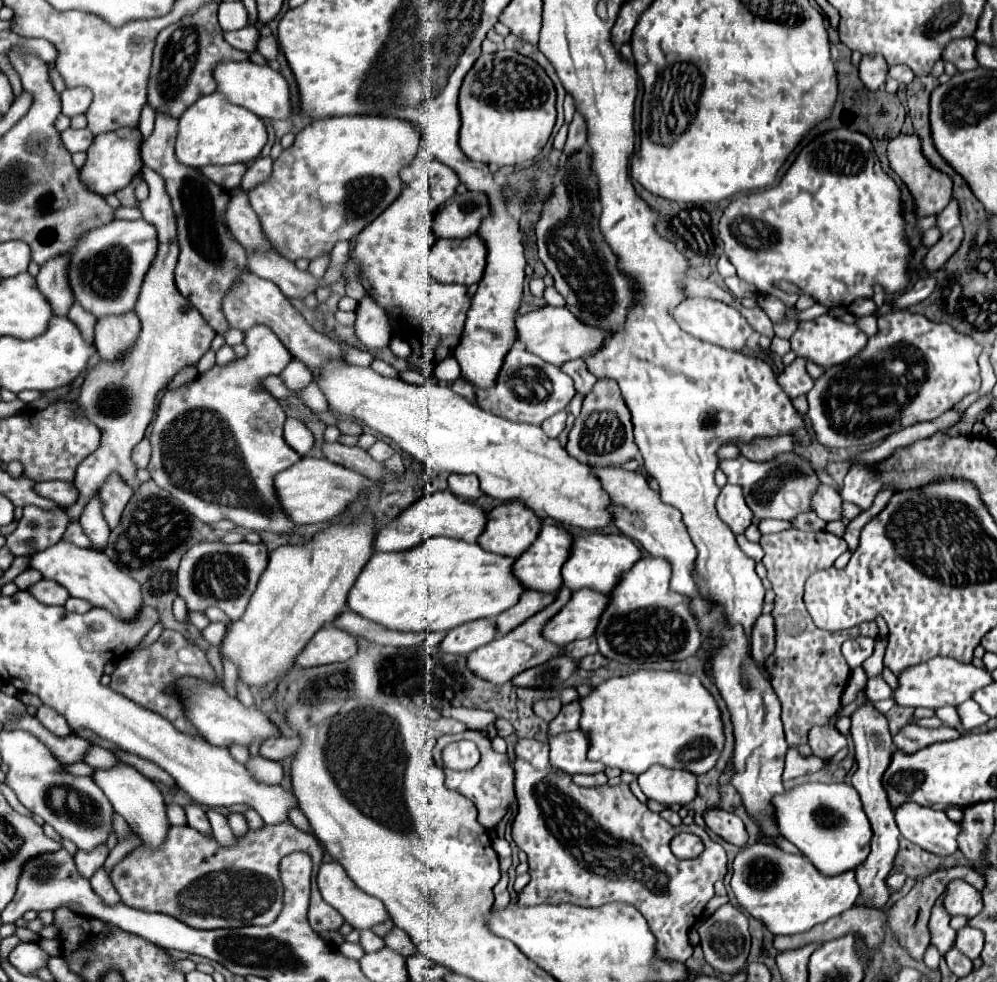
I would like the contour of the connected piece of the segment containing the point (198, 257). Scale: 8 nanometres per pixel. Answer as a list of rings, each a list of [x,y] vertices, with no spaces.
[[[157,114],[155,130],[141,146],[141,158],[143,164],[147,164],[165,178],[165,186],[177,216],[177,240],[181,254],[175,268],[175,286],[181,292],[181,296],[187,298],[199,310],[205,322],[219,336],[225,336],[229,330],[229,322],[223,314],[221,302],[225,294],[233,288],[233,284],[239,280],[239,276],[247,272],[247,252],[233,238],[225,224],[225,210],[231,200],[231,194],[219,188],[207,176],[199,174],[199,170],[189,168],[177,160],[175,136],[177,120]]]

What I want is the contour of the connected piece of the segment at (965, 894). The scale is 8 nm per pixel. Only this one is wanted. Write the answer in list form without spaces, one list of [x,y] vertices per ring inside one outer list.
[[[951,880],[943,892],[943,908],[949,916],[975,916],[981,912],[981,894],[965,880]]]

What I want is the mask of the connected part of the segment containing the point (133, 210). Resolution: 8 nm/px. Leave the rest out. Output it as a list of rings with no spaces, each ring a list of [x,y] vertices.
[[[119,207],[115,210],[114,216],[117,219],[135,220],[142,218],[141,211],[137,207]]]

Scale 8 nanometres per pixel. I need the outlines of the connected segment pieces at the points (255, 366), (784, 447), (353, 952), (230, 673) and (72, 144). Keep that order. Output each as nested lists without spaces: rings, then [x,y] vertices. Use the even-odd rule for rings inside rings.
[[[265,326],[245,332],[244,344],[249,350],[245,358],[237,358],[225,366],[215,364],[211,370],[199,374],[193,382],[175,390],[165,390],[157,406],[155,420],[151,422],[149,442],[153,452],[147,470],[159,488],[165,488],[185,506],[189,514],[197,516],[209,526],[227,518],[249,530],[283,534],[291,532],[295,524],[283,516],[283,510],[277,504],[273,476],[293,466],[301,456],[297,456],[297,452],[293,452],[283,440],[283,422],[287,416],[281,404],[269,392],[263,392],[263,378],[279,374],[293,360],[293,356]]]
[[[779,436],[777,440],[761,440],[761,444],[737,444],[737,446],[741,454],[753,462],[769,462],[777,454],[791,452],[795,448],[789,436]]]
[[[343,942],[339,946],[339,952],[343,952],[347,958],[353,958],[353,960],[359,960],[365,954],[365,950],[361,948],[361,944],[351,944],[351,942]]]
[[[221,656],[223,658],[223,666],[225,666],[225,676],[223,676],[223,688],[225,688],[225,692],[229,692],[231,696],[235,696],[235,680],[237,680],[237,666],[229,660],[229,658],[225,658],[225,656]]]
[[[69,128],[69,130],[61,132],[61,140],[69,152],[85,152],[91,146],[93,138],[95,136],[89,132],[89,128],[83,128],[83,130]]]

